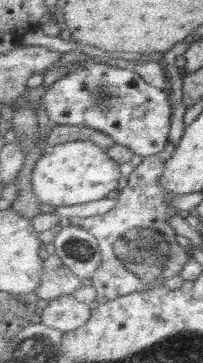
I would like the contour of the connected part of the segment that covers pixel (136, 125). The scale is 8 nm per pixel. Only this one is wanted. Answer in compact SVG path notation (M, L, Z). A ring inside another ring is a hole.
M105 60L100 63L81 62L73 64L73 73L68 73L49 87L46 94L39 99L45 106L45 113L51 125L87 126L105 132L116 139L117 144L126 145L135 154L144 158L160 154L169 143L171 131L171 103L165 91L143 80L140 74L129 69L111 67Z

